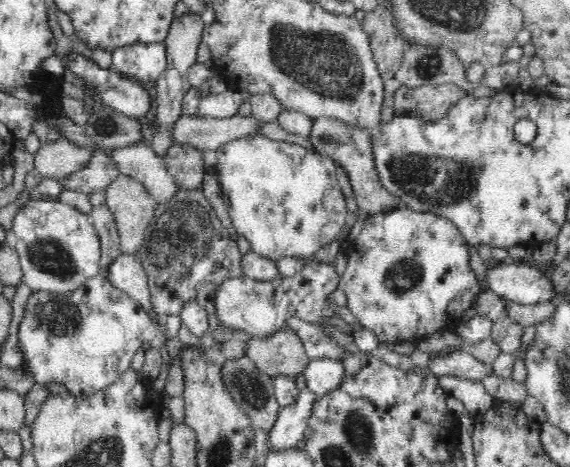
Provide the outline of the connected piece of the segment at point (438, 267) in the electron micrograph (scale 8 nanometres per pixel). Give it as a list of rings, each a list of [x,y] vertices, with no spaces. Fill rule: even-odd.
[[[401,206],[369,216],[358,237],[343,252],[348,266],[339,279],[338,290],[363,328],[374,331],[381,343],[397,345],[438,331],[451,331],[484,291],[470,267],[468,244],[460,231],[450,220],[430,213],[414,213]]]

